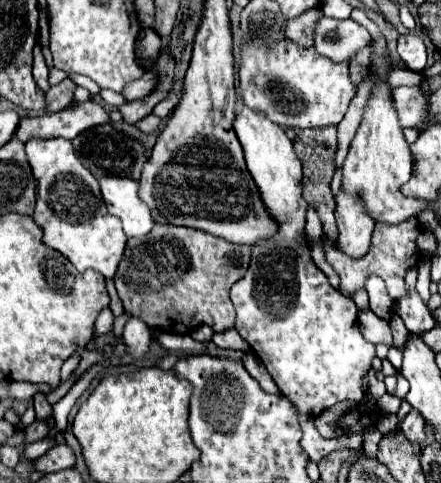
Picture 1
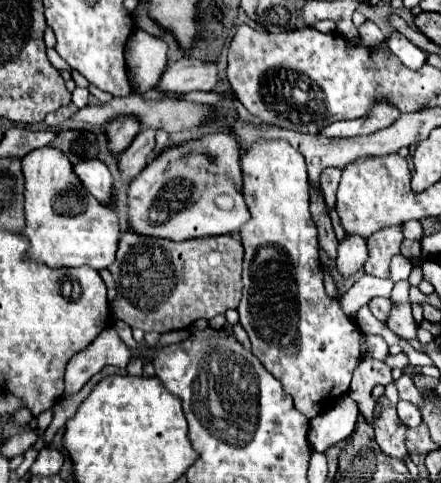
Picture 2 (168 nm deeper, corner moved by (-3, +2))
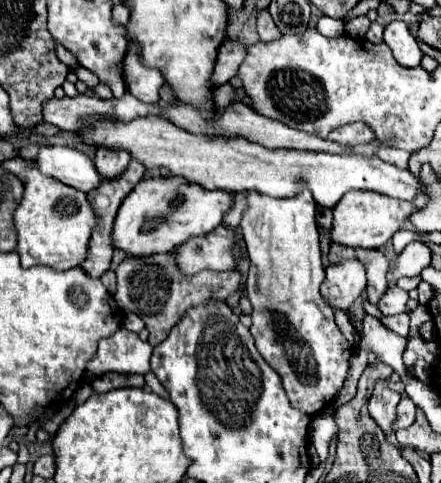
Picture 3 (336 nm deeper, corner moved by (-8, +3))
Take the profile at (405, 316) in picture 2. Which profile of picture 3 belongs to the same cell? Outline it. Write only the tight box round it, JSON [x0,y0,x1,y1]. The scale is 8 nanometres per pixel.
[378,284,408,314]

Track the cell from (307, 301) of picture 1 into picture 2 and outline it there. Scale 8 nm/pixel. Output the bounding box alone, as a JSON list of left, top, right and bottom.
[237,137,363,419]

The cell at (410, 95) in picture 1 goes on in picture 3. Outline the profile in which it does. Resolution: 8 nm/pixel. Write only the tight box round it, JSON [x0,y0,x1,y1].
[330,122,376,148]

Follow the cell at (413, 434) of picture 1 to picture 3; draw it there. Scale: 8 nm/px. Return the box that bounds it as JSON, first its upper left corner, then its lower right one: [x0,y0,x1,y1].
[392,396,416,430]

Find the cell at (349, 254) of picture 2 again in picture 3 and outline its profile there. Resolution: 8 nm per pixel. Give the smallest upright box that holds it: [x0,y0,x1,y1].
[320,260,366,312]

